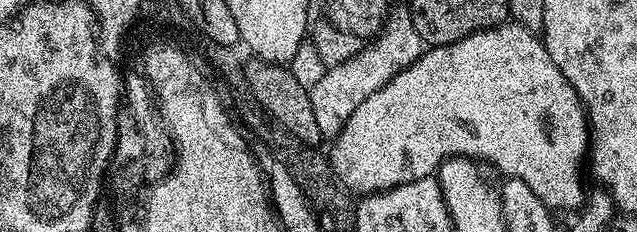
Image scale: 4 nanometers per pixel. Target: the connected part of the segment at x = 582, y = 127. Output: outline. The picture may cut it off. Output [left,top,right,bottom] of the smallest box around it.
[329,21,589,212]

